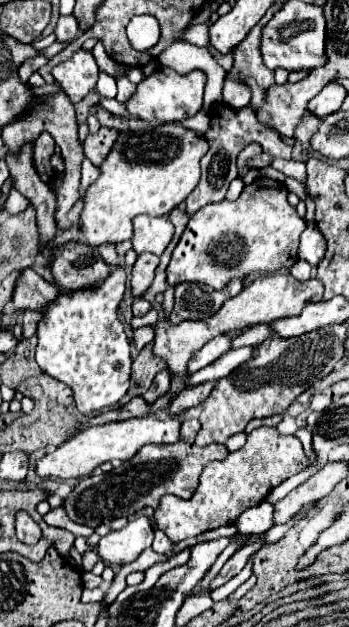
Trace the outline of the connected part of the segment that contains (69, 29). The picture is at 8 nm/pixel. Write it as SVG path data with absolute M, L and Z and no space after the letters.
M59 16L59 22L55 26L57 42L71 42L79 36L79 24L75 16Z

